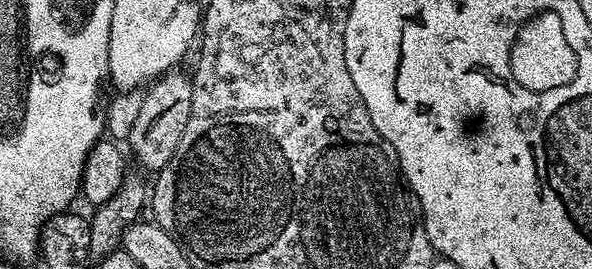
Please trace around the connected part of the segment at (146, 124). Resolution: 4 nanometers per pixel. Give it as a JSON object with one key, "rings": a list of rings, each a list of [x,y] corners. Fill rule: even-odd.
{"rings":[[[170,71],[164,74],[144,90],[139,115],[136,116],[134,126],[131,127],[127,149],[129,146],[128,152],[131,157],[133,152],[134,159],[145,169],[159,171],[167,167],[167,163],[171,163],[171,155],[175,155],[175,147],[179,147],[179,139],[183,139],[187,119],[191,115],[193,82],[188,72],[177,72]]]}

